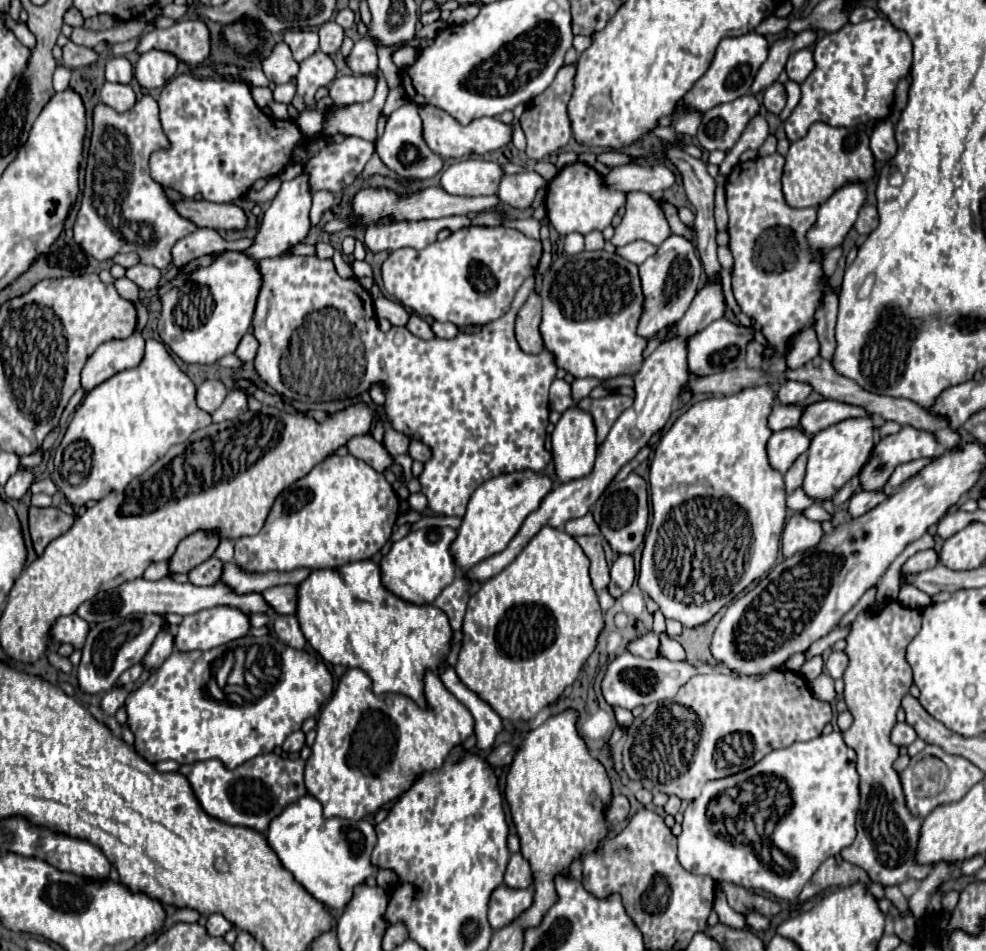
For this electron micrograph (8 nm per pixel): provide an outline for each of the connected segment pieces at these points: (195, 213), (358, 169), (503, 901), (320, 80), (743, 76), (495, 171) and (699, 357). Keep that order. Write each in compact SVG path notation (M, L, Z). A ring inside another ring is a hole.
M174 200L176 212L198 228L240 230L246 226L244 210L236 204L214 204L208 200Z
M348 136L338 144L322 148L304 166L312 178L312 192L330 190L334 194L342 192L344 186L352 184L364 170L366 162L374 152L372 142Z
M506 886L496 888L490 898L490 912L488 912L492 930L510 926L520 914L524 914L532 906L532 902L534 902L534 888L526 890L512 890Z
M316 52L300 64L296 86L298 86L298 94L306 100L308 110L316 108L314 94L318 92L318 88L328 86L334 80L334 76L336 76L336 66L332 58L324 52Z
M748 32L738 38L724 38L716 50L716 56L706 70L706 74L694 84L694 88L676 104L676 114L684 116L688 112L700 112L704 114L706 110L712 110L718 104L732 102L740 96L752 94L752 82L760 70L760 64L768 56L768 42L764 36L756 32Z
M462 160L450 164L440 178L440 186L454 196L490 196L496 194L502 170L488 160Z
M726 318L714 320L704 330L700 330L700 332L696 332L696 334L692 334L692 336L686 338L688 372L692 376L710 376L710 374L726 372L726 364L728 364L728 370L738 368L744 362L746 344L748 344L750 338L752 338L752 332L748 328L732 326L732 322L728 322Z

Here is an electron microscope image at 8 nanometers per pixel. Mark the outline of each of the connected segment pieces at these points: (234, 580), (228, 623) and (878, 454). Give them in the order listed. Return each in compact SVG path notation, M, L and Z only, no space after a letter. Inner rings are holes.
M226 562L222 568L220 584L228 586L236 594L260 594L266 588L278 586L278 584L300 584L310 574L308 568L298 568L292 572L262 572L252 574L242 570L236 562Z
M216 606L216 608L208 608L202 610L200 614L190 614L188 618L182 620L182 624L176 630L176 638L174 644L182 650L210 650L216 646L222 646L226 642L232 642L236 638L242 638L250 632L250 614L236 610L232 606Z
M904 426L898 434L892 434L880 442L876 442L874 446L874 454L868 460L868 464L862 468L860 472L860 482L864 490L880 490L884 488L884 484L888 482L892 470L902 464L902 462L912 462L912 460L920 460L926 456L934 456L938 452L938 438L932 432L926 430L916 430L912 426Z

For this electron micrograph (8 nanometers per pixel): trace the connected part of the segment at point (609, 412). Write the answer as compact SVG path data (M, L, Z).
M608 396L608 398L584 398L578 402L578 406L582 410L588 410L594 418L596 424L596 432L598 432L598 444L606 438L606 434L610 432L612 424L616 422L616 418L632 406L632 398L630 396Z

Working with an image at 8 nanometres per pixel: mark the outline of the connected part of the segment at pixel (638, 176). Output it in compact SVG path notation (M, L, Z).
M654 164L654 166L616 166L608 176L604 176L606 184L628 192L628 190L642 190L648 194L660 194L674 186L676 172L670 164Z

